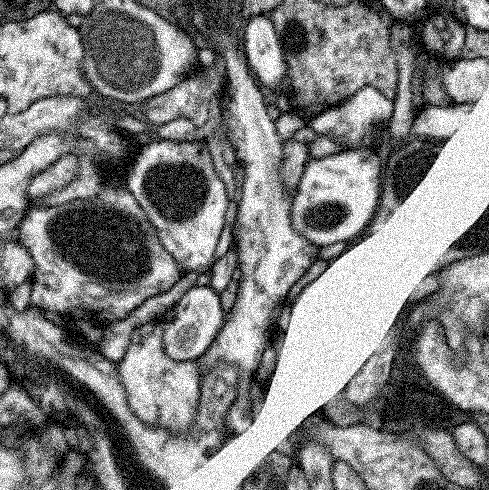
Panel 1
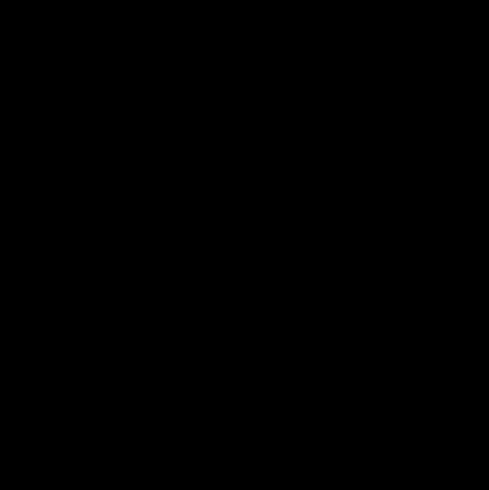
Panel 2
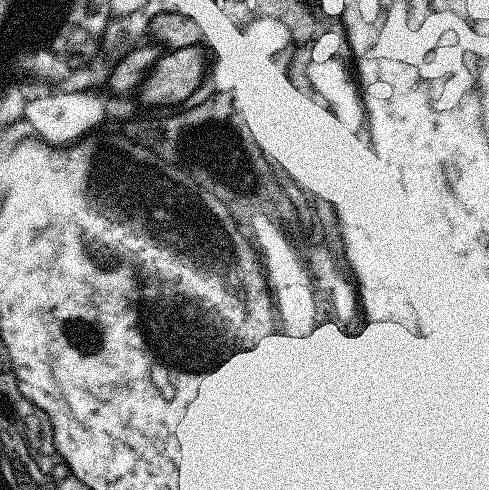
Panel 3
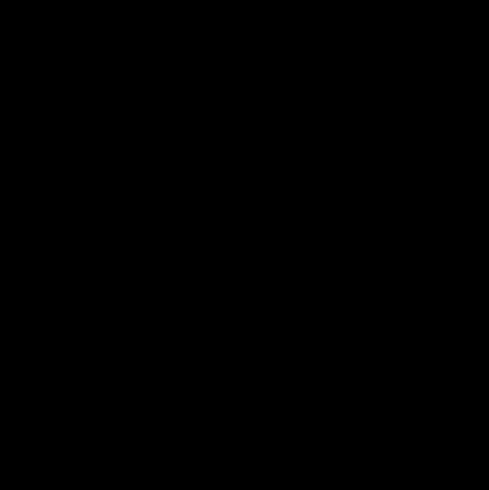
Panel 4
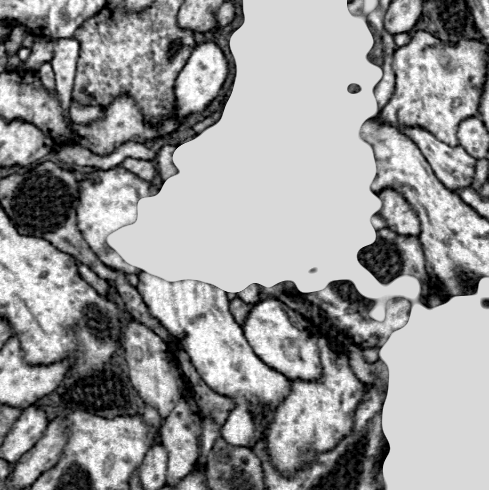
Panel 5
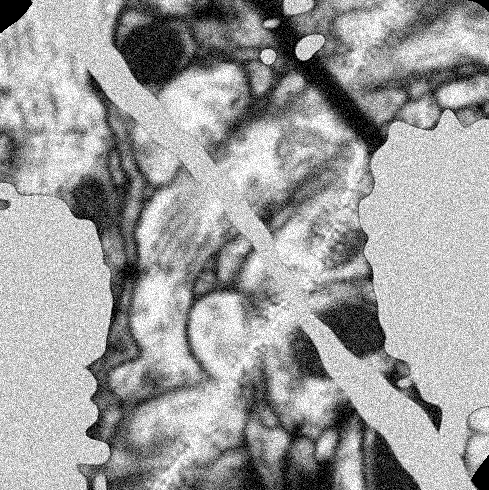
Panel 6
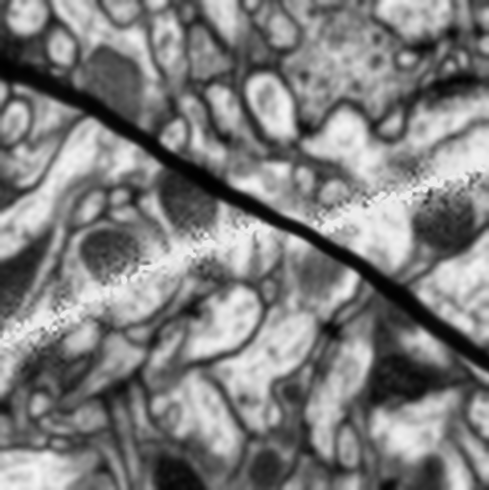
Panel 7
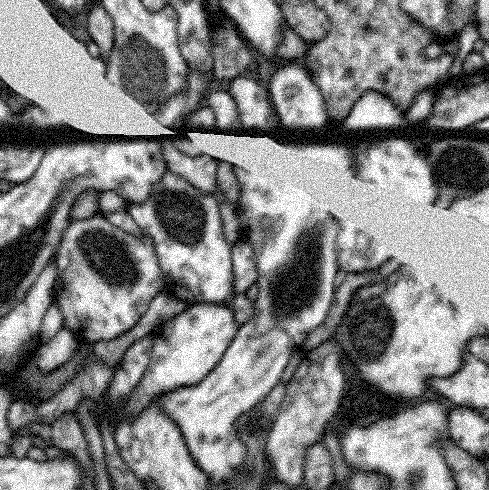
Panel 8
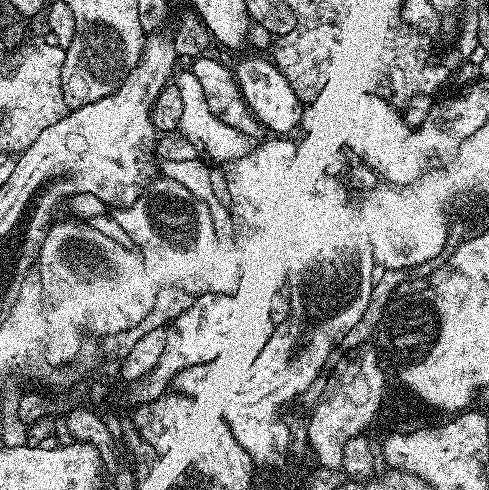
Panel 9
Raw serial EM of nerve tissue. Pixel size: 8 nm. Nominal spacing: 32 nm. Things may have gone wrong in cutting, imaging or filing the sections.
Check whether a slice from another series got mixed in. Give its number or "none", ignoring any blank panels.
3

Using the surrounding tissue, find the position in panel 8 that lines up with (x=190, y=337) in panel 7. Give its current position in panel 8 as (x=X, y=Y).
(x=154, y=362)

